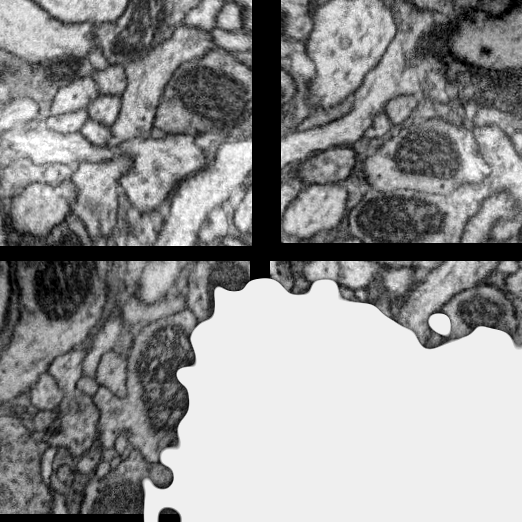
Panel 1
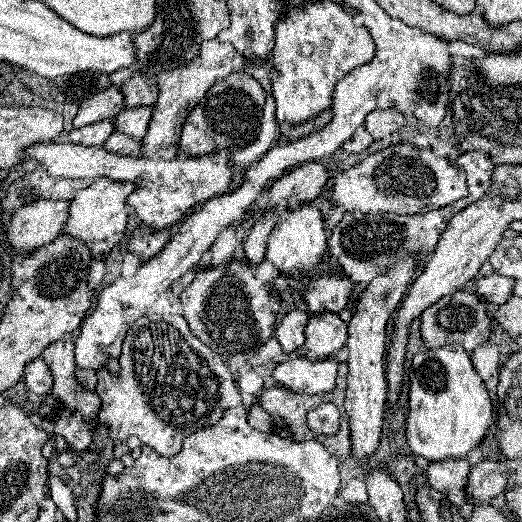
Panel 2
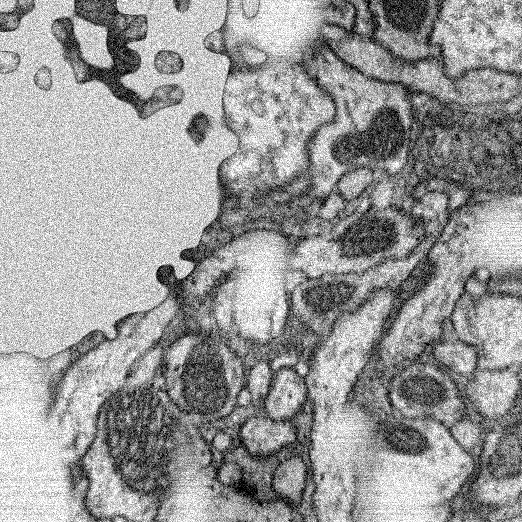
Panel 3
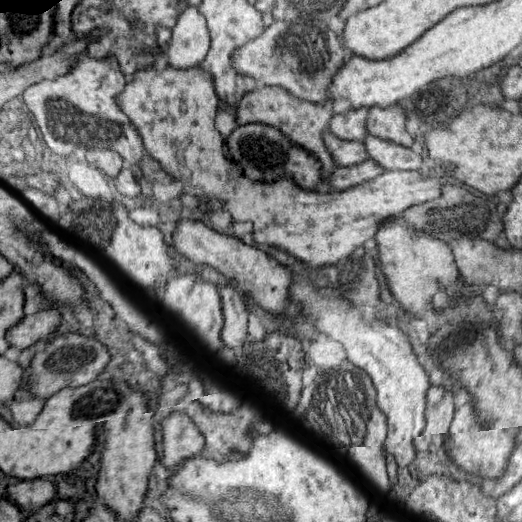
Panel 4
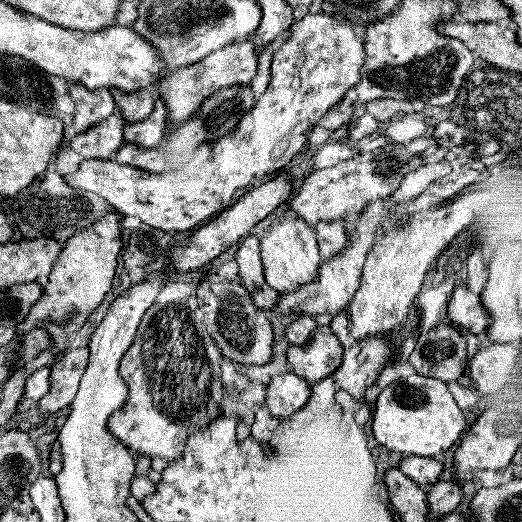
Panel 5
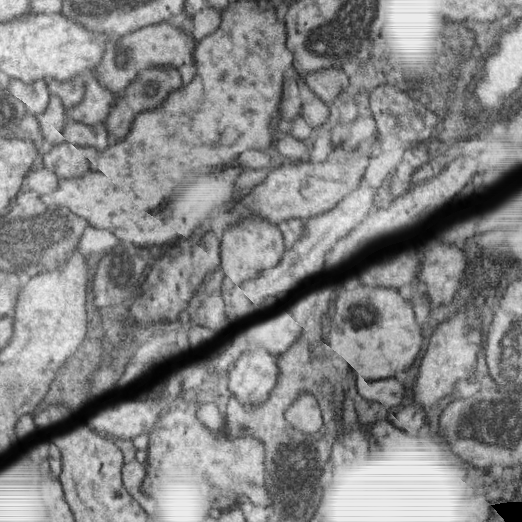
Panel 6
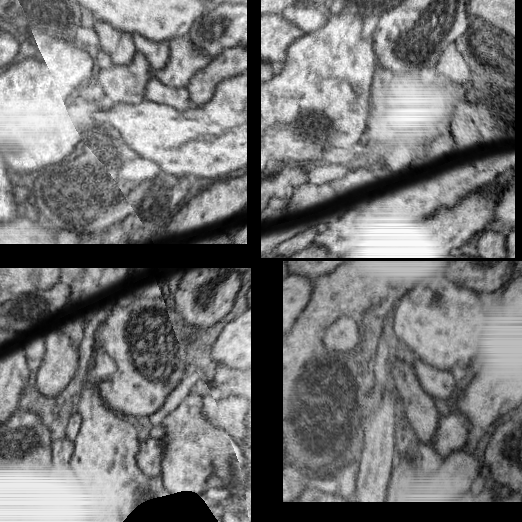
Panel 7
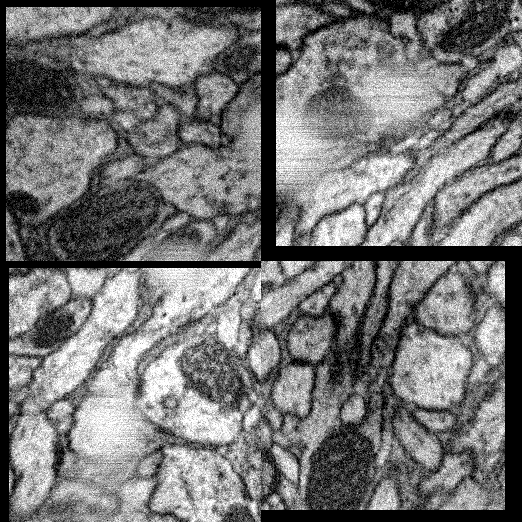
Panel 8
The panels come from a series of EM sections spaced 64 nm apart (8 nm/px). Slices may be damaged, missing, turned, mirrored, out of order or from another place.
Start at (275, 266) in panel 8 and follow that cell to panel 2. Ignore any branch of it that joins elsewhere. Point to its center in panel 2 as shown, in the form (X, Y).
(256, 244)

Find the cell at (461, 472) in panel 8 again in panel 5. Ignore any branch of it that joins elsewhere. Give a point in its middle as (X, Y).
(443, 497)

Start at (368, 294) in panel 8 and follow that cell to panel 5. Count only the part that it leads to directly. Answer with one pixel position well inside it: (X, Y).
(340, 327)

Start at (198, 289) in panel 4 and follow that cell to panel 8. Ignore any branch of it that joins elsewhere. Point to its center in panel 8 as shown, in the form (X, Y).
(333, 238)

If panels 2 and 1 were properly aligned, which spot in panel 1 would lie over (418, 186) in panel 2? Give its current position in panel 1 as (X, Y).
(437, 165)

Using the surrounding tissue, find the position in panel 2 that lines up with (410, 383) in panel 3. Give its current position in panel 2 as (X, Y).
(439, 314)

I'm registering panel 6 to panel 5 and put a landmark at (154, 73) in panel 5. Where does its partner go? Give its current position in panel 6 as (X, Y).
(79, 57)

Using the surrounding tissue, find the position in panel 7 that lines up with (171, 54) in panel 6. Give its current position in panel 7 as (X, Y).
(266, 48)

